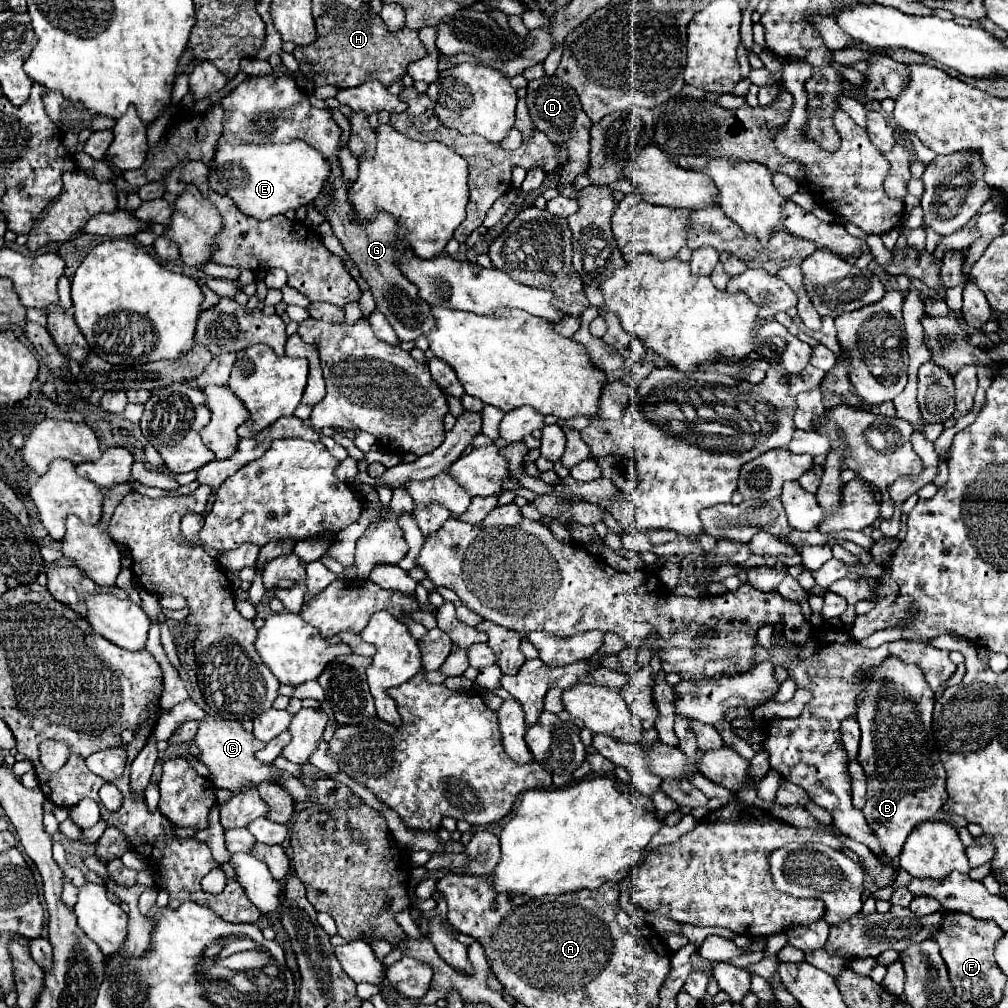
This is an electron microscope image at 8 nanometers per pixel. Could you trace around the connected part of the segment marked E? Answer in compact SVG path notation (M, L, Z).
M302 140L290 144L228 144L220 142L216 156L210 162L208 184L214 192L226 194L250 218L268 220L276 214L296 210L312 204L320 194L326 176L330 174L328 162L318 150Z

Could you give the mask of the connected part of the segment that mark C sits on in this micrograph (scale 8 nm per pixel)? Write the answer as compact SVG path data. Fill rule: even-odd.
M206 716L204 720L200 720L196 740L198 740L196 744L200 750L198 760L210 770L212 782L218 788L244 790L248 786L256 786L258 782L274 782L274 772L270 770L270 766L262 764L254 758L254 752L260 750L258 748L260 740L254 738L252 732L246 732L240 722Z

